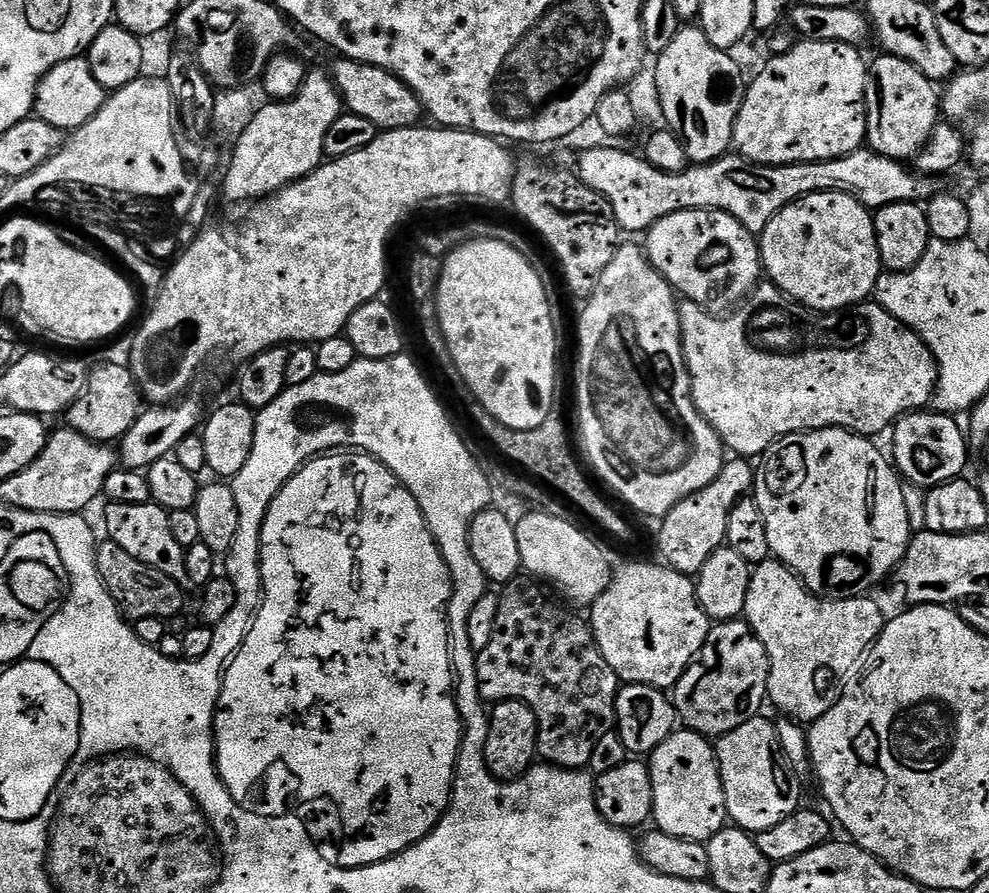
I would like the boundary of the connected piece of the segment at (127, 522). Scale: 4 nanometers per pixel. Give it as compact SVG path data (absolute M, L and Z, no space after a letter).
M155 502L136 505L109 503L107 507L108 509L104 512L104 528L108 531L105 532L107 539L122 546L122 550L126 550L130 558L138 558L138 562L154 570L162 570L162 574L175 580L181 582L188 580L188 571L184 561L186 550L178 546L174 533L170 530L168 509L161 508Z

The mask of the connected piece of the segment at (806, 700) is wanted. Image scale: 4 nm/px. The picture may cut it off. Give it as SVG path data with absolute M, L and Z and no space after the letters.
M775 558L763 560L752 568L743 619L751 626L752 633L762 642L768 655L767 699L780 714L797 722L814 722L839 704L846 687L843 680L861 667L868 649L876 643L886 623L883 610L868 599L872 598L821 598L809 592L800 583L799 576Z

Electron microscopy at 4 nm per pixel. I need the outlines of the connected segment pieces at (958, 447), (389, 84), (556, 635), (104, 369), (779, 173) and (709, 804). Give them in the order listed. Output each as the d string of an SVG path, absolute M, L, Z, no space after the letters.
M921 410L909 412L908 415L901 416L899 420L895 421L890 432L890 437L892 436L890 456L899 475L909 485L911 485L910 483L917 484L921 490L927 490L937 488L939 484L965 475L964 467L968 464L970 444L966 439L965 429L963 432L956 420L959 419L952 414L935 410Z
M347 58L337 61L330 68L330 75L336 83L336 89L340 91L343 107L347 111L358 114L358 118L366 118L366 122L374 122L377 130L386 132L414 128L421 123L420 116L425 115L424 106L416 91L406 86L406 82L402 82L400 77L373 64L363 64Z
M517 578L503 585L502 591L499 593L498 622L494 622L494 634L490 638L490 642L486 642L484 649L476 653L480 699L484 702L488 702L488 700L492 700L491 702L520 700L526 706L530 706L536 719L536 750L539 759L557 768L584 770L588 768L590 754L594 754L594 746L598 743L598 738L602 738L602 734L613 731L616 723L616 695L620 692L622 681L614 674L614 670L610 670L610 662L606 662L606 658L602 658L602 654L596 649L596 639L592 637L591 627L585 621L583 624L574 613L559 608L539 587L543 588L539 583L528 578Z
M100 364L88 373L88 384L84 393L69 406L66 413L67 427L87 440L116 442L134 426L142 411L142 393L132 377L131 368L120 364Z
M867 146L842 158L809 164L754 164L739 154L725 154L709 164L692 164L678 174L666 174L636 156L620 148L588 148L580 156L578 169L580 181L608 199L625 233L644 234L670 214L707 208L730 214L746 230L759 234L787 204L815 192L847 192L865 208L875 210L898 202L927 202L942 188L937 177L923 175Z
M691 730L673 732L666 738L666 742L662 742L651 752L650 771L654 790L652 820L659 831L678 838L706 842L714 838L714 834L721 832L729 823L724 787L720 777L720 765L716 763L713 745L705 737Z

